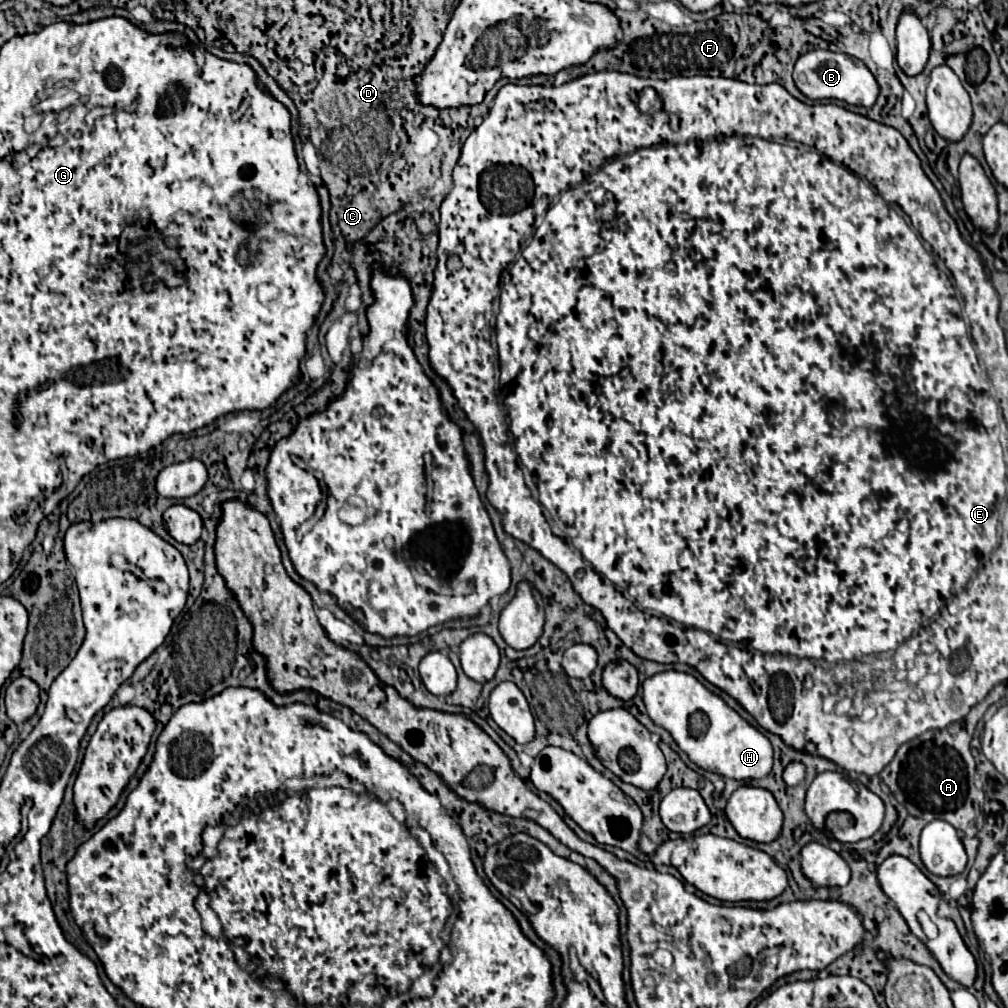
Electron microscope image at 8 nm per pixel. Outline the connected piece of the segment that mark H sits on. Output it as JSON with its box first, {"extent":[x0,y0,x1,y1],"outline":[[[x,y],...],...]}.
{"extent":[642,670,770,780],"outline":[[[678,670],[648,676],[642,682],[642,698],[648,716],[658,726],[666,728],[674,736],[676,744],[688,754],[688,758],[702,770],[718,772],[734,780],[758,780],[770,774],[770,740],[694,676]]]}

